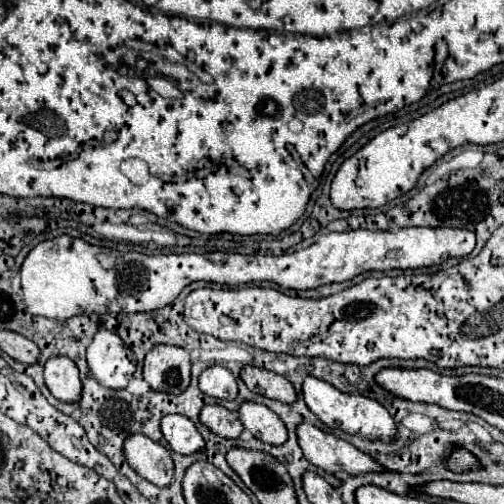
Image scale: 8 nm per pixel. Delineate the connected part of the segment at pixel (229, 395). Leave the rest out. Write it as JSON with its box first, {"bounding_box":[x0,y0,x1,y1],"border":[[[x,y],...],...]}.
{"bounding_box":[200,365,238,401],"border":[[[212,365],[202,371],[200,389],[202,389],[202,393],[206,393],[210,397],[228,399],[228,401],[236,399],[236,395],[238,395],[238,385],[236,385],[234,375],[222,365]]]}

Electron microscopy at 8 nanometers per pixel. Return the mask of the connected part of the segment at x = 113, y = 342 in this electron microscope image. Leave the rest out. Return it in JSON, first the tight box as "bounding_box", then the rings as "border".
{"bounding_box":[88,331,136,389],"border":[[[98,331],[88,347],[88,367],[96,381],[108,389],[124,389],[136,371],[132,349],[112,331]]]}

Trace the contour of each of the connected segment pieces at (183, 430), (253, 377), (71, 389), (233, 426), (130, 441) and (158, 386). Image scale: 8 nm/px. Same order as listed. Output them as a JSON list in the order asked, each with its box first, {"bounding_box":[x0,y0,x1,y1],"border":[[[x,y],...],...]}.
[{"bounding_box":[162,415,206,455],"border":[[[166,415],[162,419],[162,433],[164,433],[164,439],[168,441],[168,445],[172,447],[172,451],[182,453],[182,455],[204,451],[204,447],[206,447],[204,439],[198,433],[198,429],[194,427],[194,423],[182,415]]]},{"bounding_box":[240,365,296,405],"border":[[[246,365],[242,369],[240,377],[242,377],[242,381],[246,383],[246,387],[252,393],[258,393],[258,395],[264,395],[264,397],[276,399],[280,403],[288,403],[288,405],[296,403],[296,389],[294,389],[294,385],[286,377],[282,377],[278,373]]]},{"bounding_box":[44,355,82,403],"border":[[[64,355],[48,359],[44,379],[46,387],[56,399],[64,403],[78,403],[82,399],[82,381],[78,377],[78,367],[72,359]]]},{"bounding_box":[200,405,244,439],"border":[[[206,405],[200,413],[200,421],[214,435],[224,439],[238,439],[244,431],[244,425],[240,423],[238,415],[234,411],[228,411],[222,405]]]},{"bounding_box":[124,435,174,487],"border":[[[130,435],[124,441],[124,455],[128,465],[146,481],[166,487],[174,477],[174,463],[170,451],[146,435]]]},{"bounding_box":[144,345,190,395],"border":[[[156,345],[144,359],[144,379],[154,391],[180,395],[190,385],[190,355],[182,347]]]}]

